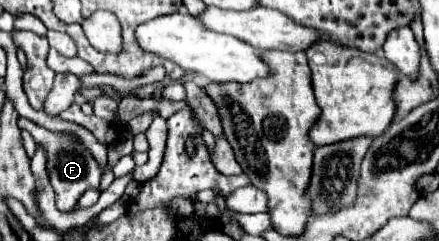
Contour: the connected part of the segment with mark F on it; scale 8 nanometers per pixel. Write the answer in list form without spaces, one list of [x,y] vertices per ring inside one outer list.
[[[19,117],[21,123],[19,127],[21,129],[27,129],[33,139],[37,141],[37,145],[45,147],[47,151],[47,169],[49,169],[49,177],[51,177],[51,183],[53,183],[53,189],[55,189],[55,199],[57,199],[57,209],[59,211],[71,211],[79,197],[87,191],[87,189],[97,189],[99,187],[99,179],[101,179],[101,169],[99,165],[95,163],[95,159],[91,157],[91,153],[77,141],[73,141],[71,135],[59,135],[59,133],[51,133],[39,125],[35,125],[33,121],[25,119],[25,117]]]

